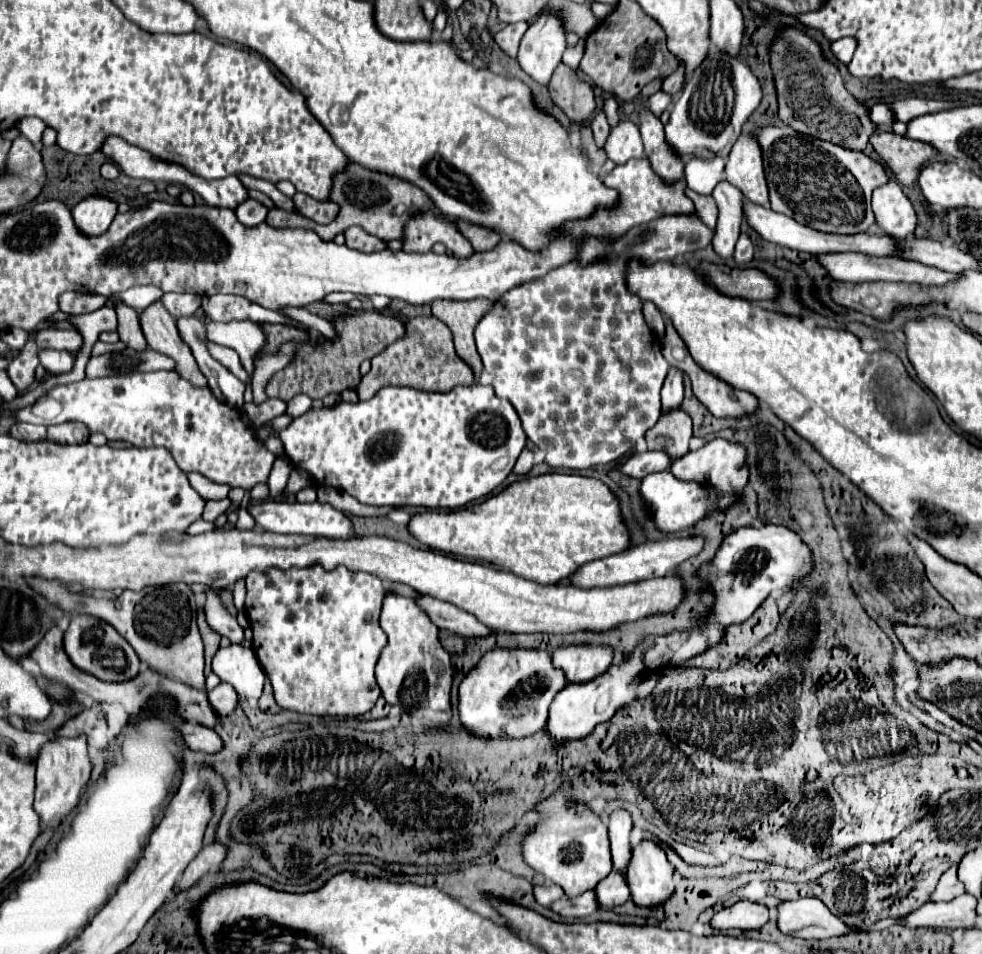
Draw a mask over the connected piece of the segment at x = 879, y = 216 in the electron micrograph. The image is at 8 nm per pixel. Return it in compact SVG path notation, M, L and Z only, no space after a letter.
M895 179L873 191L875 223L891 237L903 239L915 229L915 209Z

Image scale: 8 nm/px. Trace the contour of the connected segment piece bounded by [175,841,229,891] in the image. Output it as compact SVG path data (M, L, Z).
M213 841L213 843L205 845L205 847L197 853L197 857L189 863L189 867L185 869L181 881L175 885L175 891L177 891L177 889L187 889L187 887L191 887L191 885L193 885L201 875L205 875L211 867L219 867L219 865L223 863L227 851L229 851L227 845L223 845L223 843L219 843L219 841Z

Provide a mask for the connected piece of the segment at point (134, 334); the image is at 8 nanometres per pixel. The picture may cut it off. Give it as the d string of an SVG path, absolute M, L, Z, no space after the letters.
M119 303L115 307L115 311L117 311L117 319L119 319L117 331L119 331L121 341L135 351L145 351L147 341L145 341L145 335L141 331L141 325L139 325L139 313L135 309L127 307L125 303Z

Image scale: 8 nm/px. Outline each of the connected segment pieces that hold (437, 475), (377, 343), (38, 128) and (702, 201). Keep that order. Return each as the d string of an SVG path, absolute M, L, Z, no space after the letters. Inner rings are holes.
M473 383L469 387L455 387L449 393L429 393L429 391L421 391L421 389L413 389L413 387L383 387L373 399L369 401L357 401L357 403L335 403L331 407L323 405L321 409L311 407L307 413L303 413L301 417L295 417L285 429L281 429L279 439L283 441L285 447L285 455L289 457L289 461L311 475L311 479L317 485L329 485L335 489L343 489L345 493L349 493L351 497L355 497L359 503L365 505L415 505L415 507L429 507L429 509L457 509L467 505L469 501L475 501L487 493L491 493L495 487L499 487L505 477L511 473L519 453L523 451L527 437L521 429L521 421L517 417L517 411L513 411L513 405L505 399L499 399L493 391L491 385L479 385Z
M361 311L353 315L335 317L333 319L333 327L337 333L335 339L325 339L321 343L313 339L309 331L293 327L293 325L263 323L261 327L265 331L267 341L265 341L265 347L259 351L259 355L277 353L283 343L295 341L297 345L291 363L283 371L277 371L265 387L267 397L275 397L283 401L289 401L291 397L299 393L305 393L311 399L323 399L329 393L341 393L343 389L355 389L361 381L359 365L365 359L373 359L381 349L401 339L401 335L405 337L405 323L401 323L397 317L389 317L379 311Z
M21 119L21 123L17 127L37 149L41 149L41 135L47 127L45 123L41 123L41 119Z
M687 189L685 195L695 203L695 211L707 223L707 227L715 227L715 223L717 223L717 205L715 205L713 197L711 195L699 195L691 189Z

